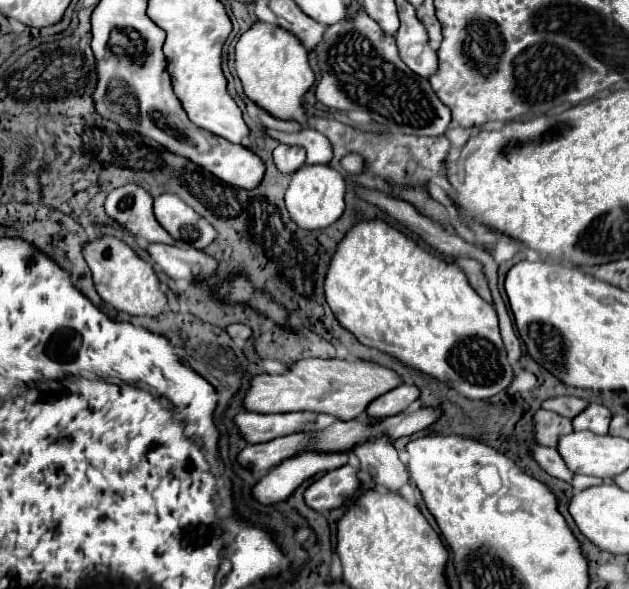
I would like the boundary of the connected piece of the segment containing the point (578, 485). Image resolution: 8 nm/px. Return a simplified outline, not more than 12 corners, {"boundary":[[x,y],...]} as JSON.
{"boundary":[[575,475],[571,484],[574,491],[600,485],[603,480],[592,476]]}

